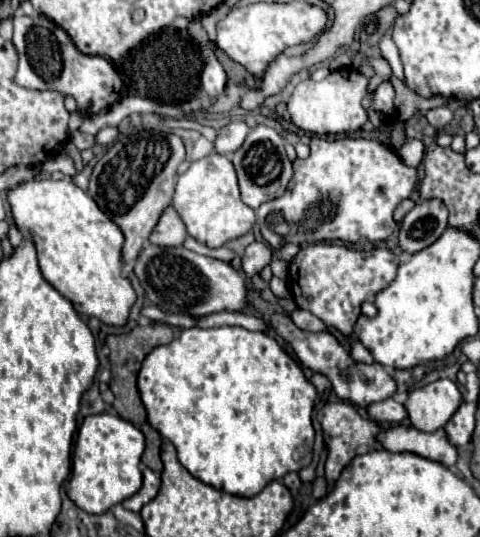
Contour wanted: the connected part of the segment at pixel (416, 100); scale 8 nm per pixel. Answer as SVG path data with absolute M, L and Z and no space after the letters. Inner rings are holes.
M389 76L389 82L393 84L395 88L395 116L399 120L409 120L413 118L417 112L427 112L431 108L437 108L437 106L443 106L447 104L449 100L445 96L431 96L431 98L423 98L419 94L415 94L413 90L409 90L399 78L395 76Z

